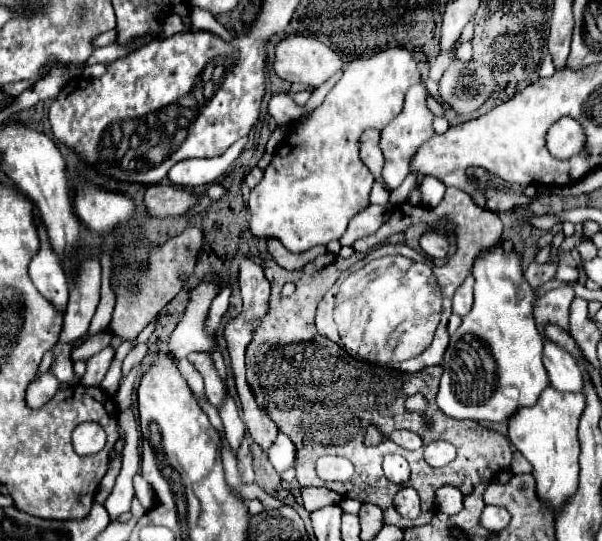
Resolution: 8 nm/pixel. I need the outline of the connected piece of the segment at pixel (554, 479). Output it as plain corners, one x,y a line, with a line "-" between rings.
549,387
539,397
539,403
533,407
523,407
523,411
515,413
515,419
509,423
509,441
521,451
521,455
533,465
535,491
543,507
551,509
553,519
561,513
561,509
571,501
577,491
577,475
579,475
579,441
577,441
577,425
579,417
585,409
585,395
563,395

